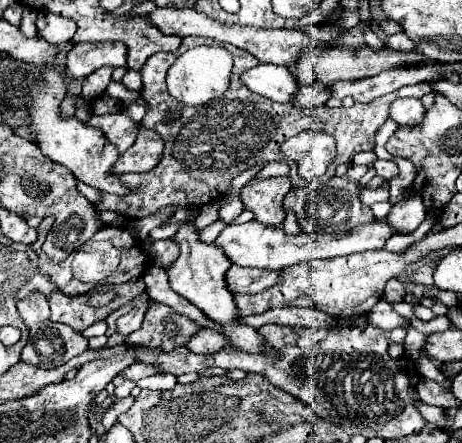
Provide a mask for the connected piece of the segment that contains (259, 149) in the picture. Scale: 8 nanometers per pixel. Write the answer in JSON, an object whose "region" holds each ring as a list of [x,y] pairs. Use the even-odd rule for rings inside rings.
{"region":[[[185,37],[181,47],[173,53],[157,53],[153,55],[145,67],[141,69],[143,75],[143,91],[141,97],[147,103],[147,115],[143,119],[153,119],[151,127],[155,133],[161,135],[165,141],[165,153],[159,165],[145,173],[127,173],[119,175],[127,187],[131,187],[135,193],[117,197],[117,195],[105,195],[103,201],[97,205],[99,211],[111,209],[115,213],[121,213],[131,219],[143,219],[161,207],[167,205],[179,205],[179,207],[203,207],[205,203],[217,201],[223,197],[223,193],[229,189],[229,183],[235,175],[239,175],[245,169],[251,169],[259,163],[267,161],[283,161],[281,145],[291,135],[303,133],[303,131],[323,131],[335,137],[337,141],[337,161],[339,163],[351,163],[353,155],[359,151],[373,151],[375,147],[375,133],[389,117],[389,105],[397,98],[415,97],[422,98],[432,92],[429,82],[404,86],[395,93],[389,93],[371,101],[371,103],[355,103],[351,109],[339,107],[329,109],[325,105],[321,107],[295,107],[295,105],[279,105],[271,103],[269,99],[263,99],[261,95],[255,95],[245,87],[241,81],[241,73],[247,69],[253,69],[259,65],[259,59],[253,55],[247,55],[247,51],[239,51],[237,47],[231,47],[231,55],[235,59],[233,75],[231,75],[231,87],[229,91],[199,107],[179,105],[173,101],[173,97],[167,91],[165,75],[167,69],[175,63],[175,59],[183,53],[193,49],[195,45],[205,45],[209,39],[203,37]],[[169,109],[179,109],[181,119],[173,125],[163,123],[165,113]]]}

